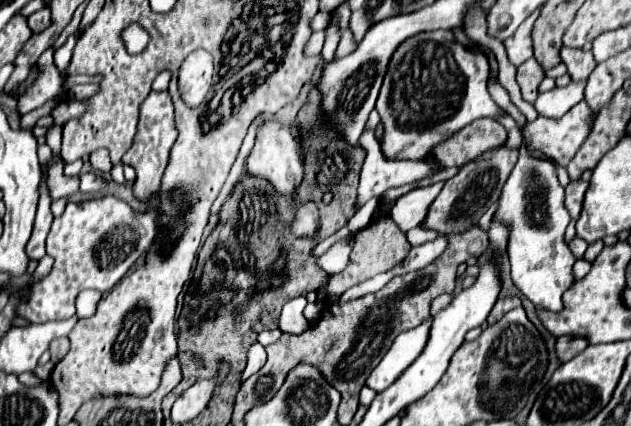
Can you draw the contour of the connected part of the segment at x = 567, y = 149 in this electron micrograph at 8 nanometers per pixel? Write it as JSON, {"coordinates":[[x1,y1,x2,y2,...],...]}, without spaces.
{"coordinates":[[581,101,561,119,537,117,537,121,527,123,527,127,521,131,525,145,529,149,543,151,545,155,557,159,559,165,567,167,567,163,573,159,573,155,589,135,589,115,591,111,587,109,587,103]]}

